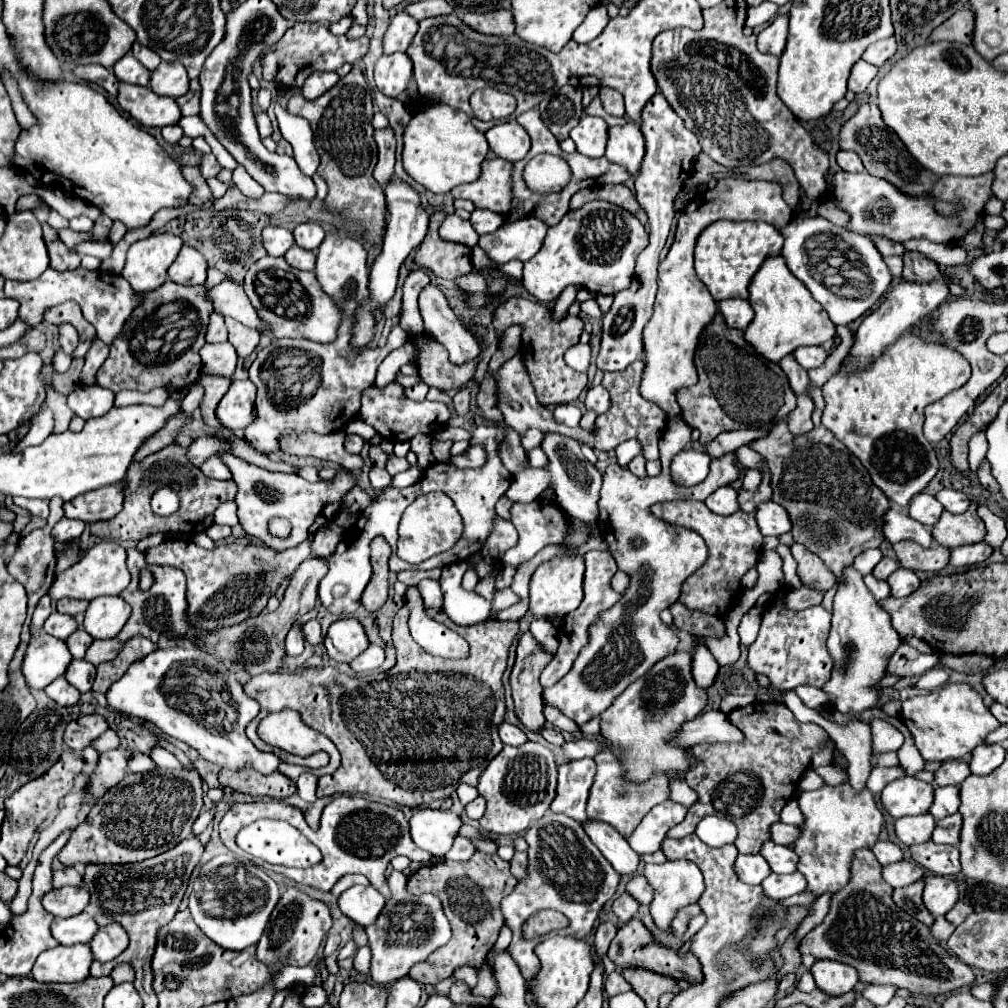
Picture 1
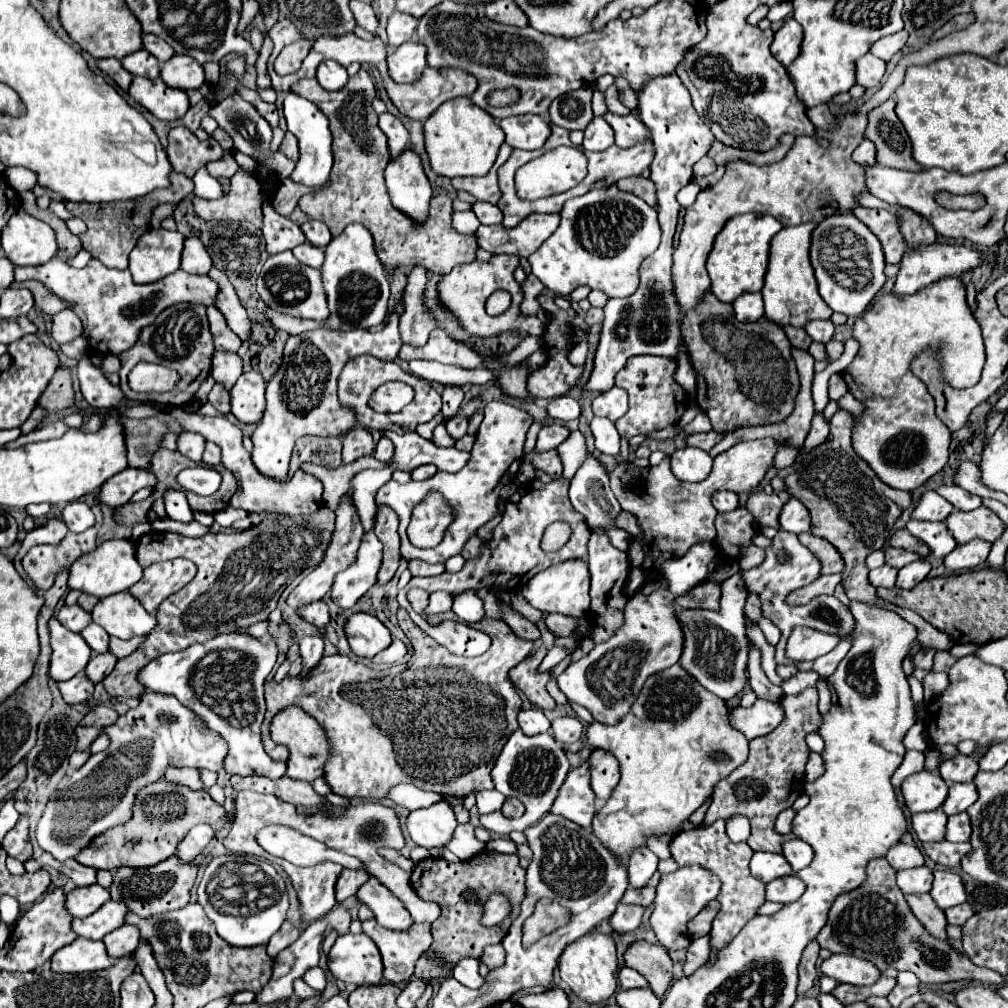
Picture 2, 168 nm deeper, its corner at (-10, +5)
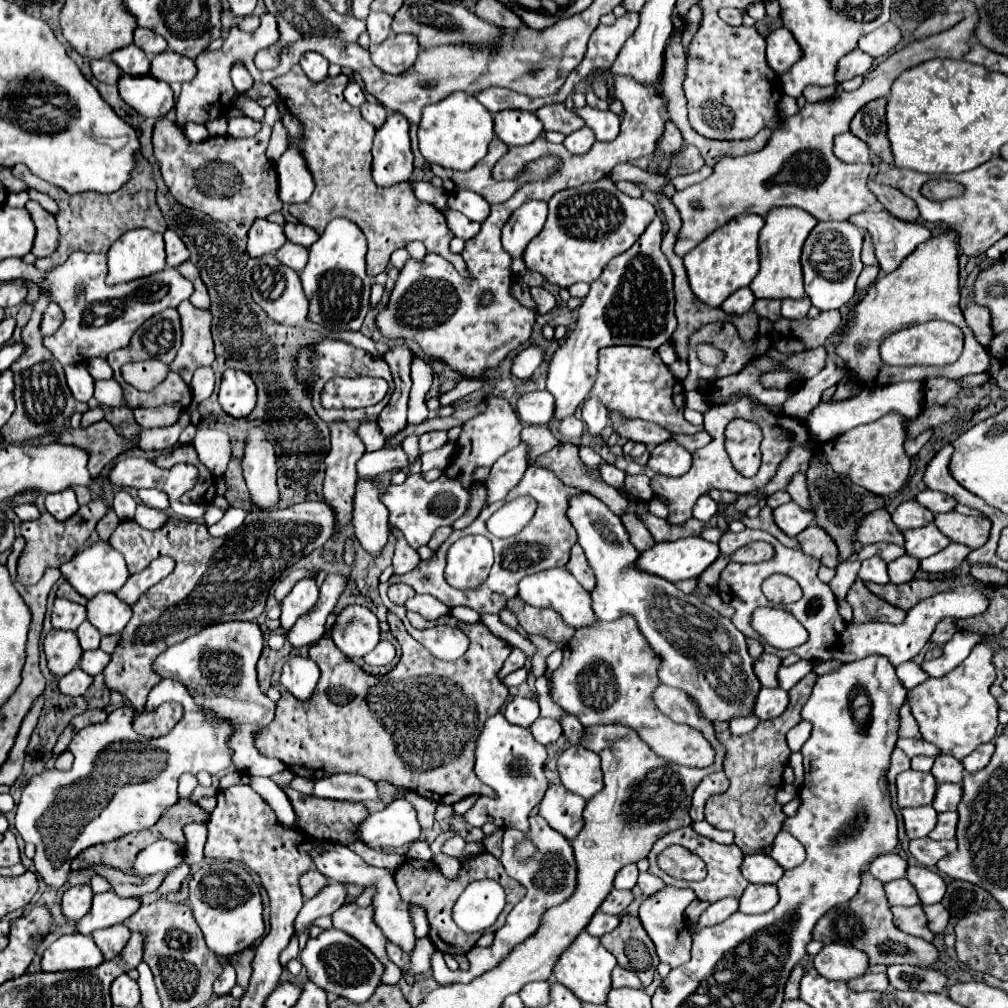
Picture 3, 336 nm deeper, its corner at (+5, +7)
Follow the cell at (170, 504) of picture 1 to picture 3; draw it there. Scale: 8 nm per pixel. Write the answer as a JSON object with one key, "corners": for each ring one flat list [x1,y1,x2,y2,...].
{"corners":[[140,489,136,493,136,499,140,505,146,505,150,509,160,509,160,511,168,509,168,497,158,489]]}

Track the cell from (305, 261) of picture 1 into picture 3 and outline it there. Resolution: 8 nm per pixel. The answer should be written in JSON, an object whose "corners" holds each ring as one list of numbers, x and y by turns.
{"corners":[[286,241,278,251,276,251,276,257,292,267,294,271,302,271,306,267,306,261,308,261,308,249,302,247,302,245,296,245,296,243,290,243]]}

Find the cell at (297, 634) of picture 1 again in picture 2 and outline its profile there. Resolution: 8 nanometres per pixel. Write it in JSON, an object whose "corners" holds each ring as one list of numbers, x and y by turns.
{"corners":[[303,637,299,641,299,649,301,649,301,673,297,675,299,679,307,679,311,675,311,671,319,665,319,659,323,659,323,639,321,637]]}

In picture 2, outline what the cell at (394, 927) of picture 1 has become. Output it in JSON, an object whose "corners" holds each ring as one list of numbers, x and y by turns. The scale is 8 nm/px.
{"corners":[[375,919,363,921,363,933,369,935,383,955,385,981,407,983,413,977,415,961,431,947,431,925,413,925,407,931,391,931]]}

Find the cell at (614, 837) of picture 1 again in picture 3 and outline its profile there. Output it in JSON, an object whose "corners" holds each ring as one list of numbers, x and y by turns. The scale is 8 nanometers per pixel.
{"corners":[[630,863,630,865,622,867,620,873,616,873,614,887,616,889,632,889,636,885,636,879,638,879,638,867]]}

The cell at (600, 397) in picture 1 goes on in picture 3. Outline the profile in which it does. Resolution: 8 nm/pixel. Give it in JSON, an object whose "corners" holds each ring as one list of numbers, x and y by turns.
{"corners":[[590,397,582,405,582,421,588,425,590,433,598,435,608,423,608,409,600,403,598,397]]}

